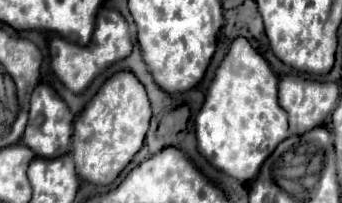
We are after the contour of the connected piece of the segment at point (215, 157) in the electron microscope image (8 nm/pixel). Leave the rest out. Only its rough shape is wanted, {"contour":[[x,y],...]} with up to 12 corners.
{"contour":[[239,37],[197,115],[199,153],[249,183],[289,137],[277,75]]}

